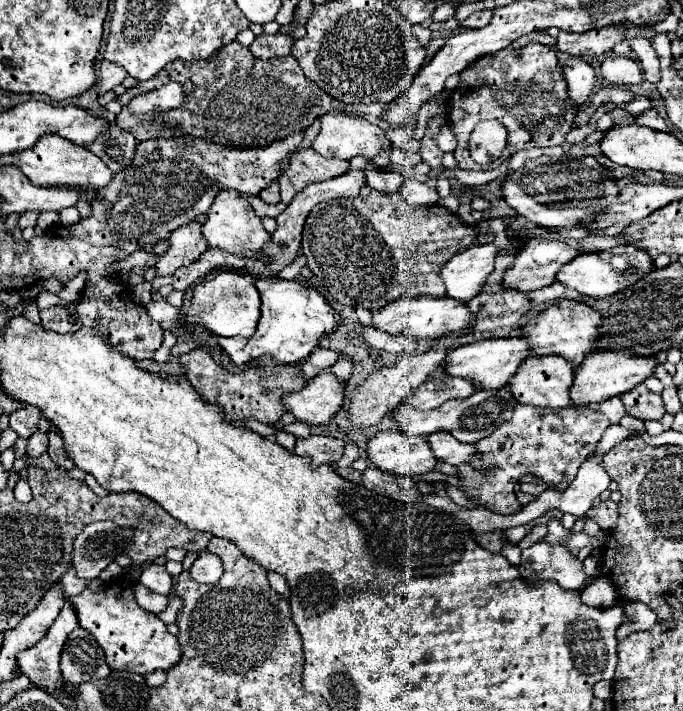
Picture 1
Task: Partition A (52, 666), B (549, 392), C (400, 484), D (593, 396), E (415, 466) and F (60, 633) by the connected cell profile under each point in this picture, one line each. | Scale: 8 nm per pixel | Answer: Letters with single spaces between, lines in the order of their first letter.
A F
B
C
D
E

